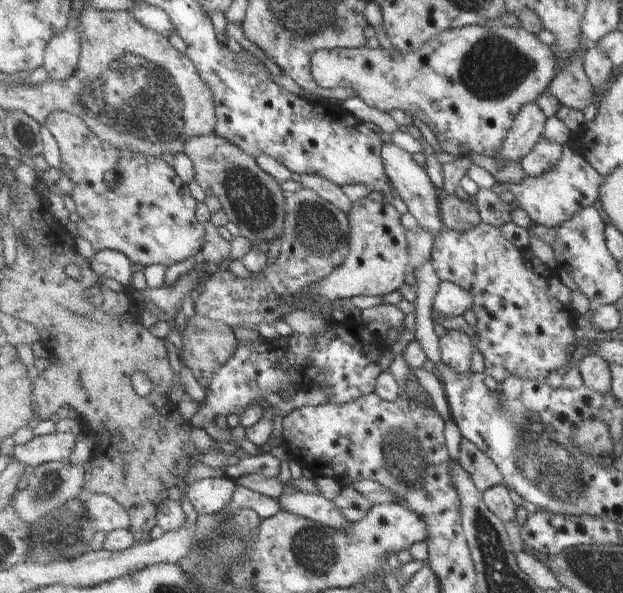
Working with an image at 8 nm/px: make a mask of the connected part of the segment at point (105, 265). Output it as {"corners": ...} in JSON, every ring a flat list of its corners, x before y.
{"corners":[[114,249,105,250,97,252,89,262,98,276,118,281,123,288,130,290,134,263,125,254]]}

